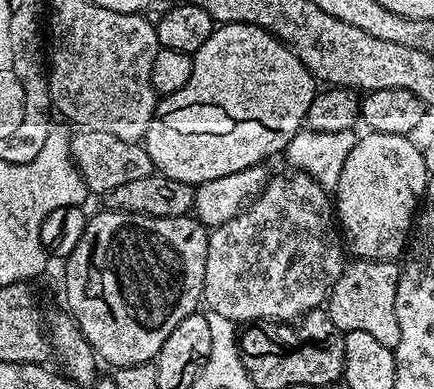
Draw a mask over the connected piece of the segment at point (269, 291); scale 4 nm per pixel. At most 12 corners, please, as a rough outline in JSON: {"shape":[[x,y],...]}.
{"shape":[[306,171],[209,230],[202,300],[293,323],[348,261]]}

